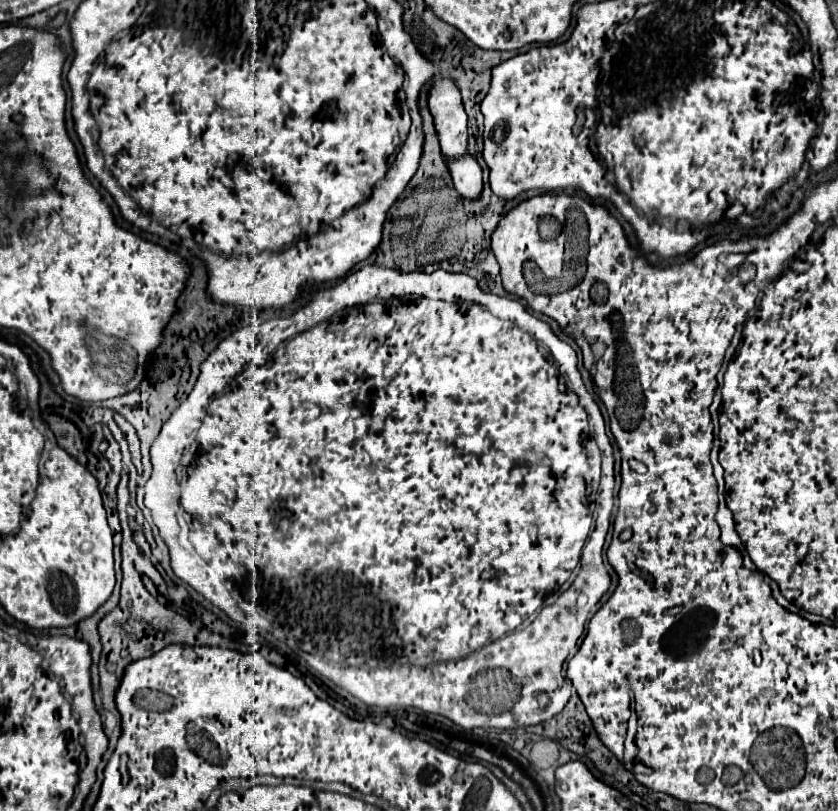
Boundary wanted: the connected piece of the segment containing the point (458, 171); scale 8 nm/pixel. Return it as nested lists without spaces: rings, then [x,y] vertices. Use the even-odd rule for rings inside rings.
[[[469,153],[457,157],[457,159],[447,159],[443,157],[449,173],[453,177],[455,189],[465,197],[465,199],[477,199],[481,195],[483,189],[483,181],[481,181],[481,167],[475,161],[475,157],[471,157]]]

